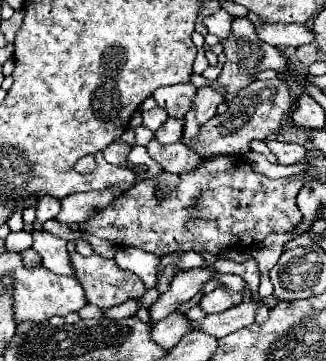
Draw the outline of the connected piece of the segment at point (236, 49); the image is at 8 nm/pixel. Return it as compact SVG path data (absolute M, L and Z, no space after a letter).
M234 19L232 35L228 39L222 39L222 47L224 47L224 53L226 53L226 63L222 67L222 73L218 75L218 79L204 81L200 85L208 85L208 87L214 87L214 89L220 89L224 93L226 103L230 103L246 85L254 83L260 69L284 67L284 71L286 71L284 57L278 53L278 49L274 49L272 45L266 45L264 41L258 39L258 35L254 33L254 27L252 27L252 23L248 19Z

